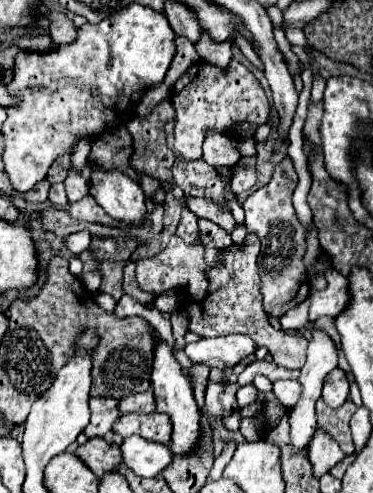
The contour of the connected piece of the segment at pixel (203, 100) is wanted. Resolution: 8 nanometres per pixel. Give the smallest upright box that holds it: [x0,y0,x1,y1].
[171,60,269,160]

